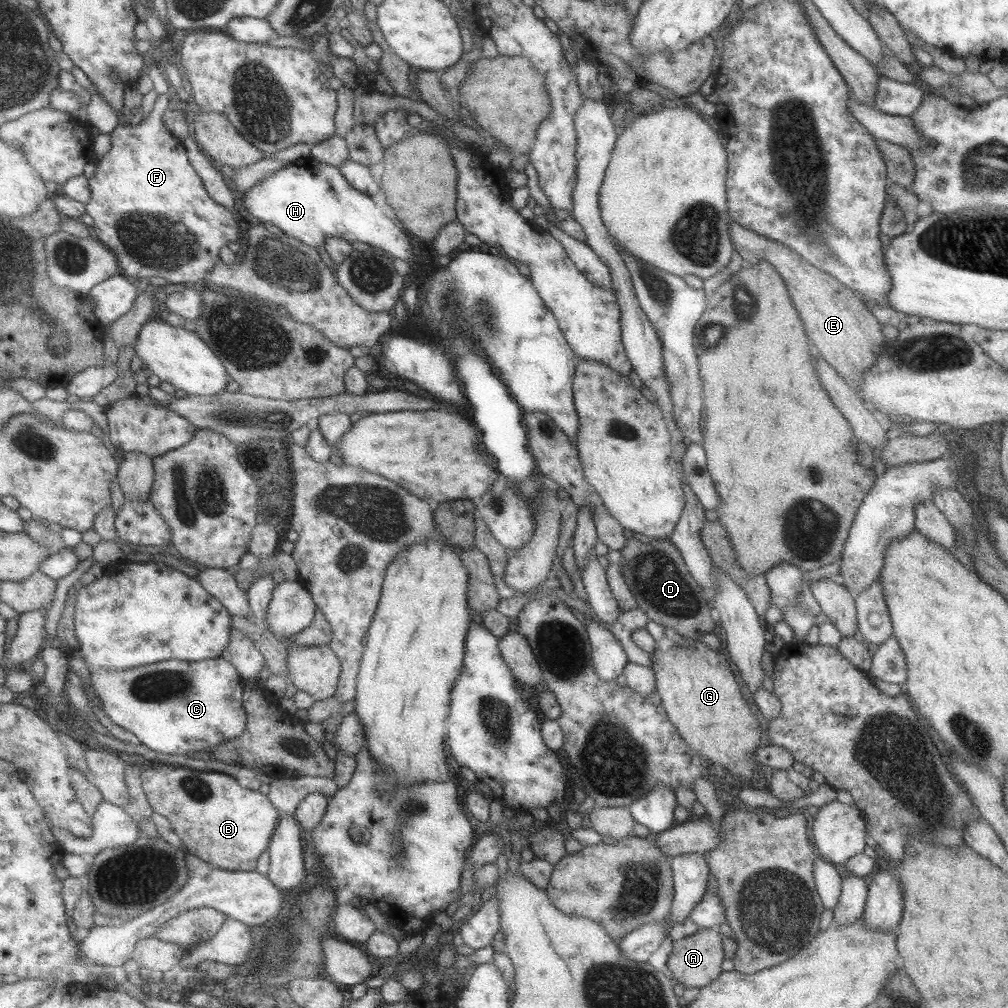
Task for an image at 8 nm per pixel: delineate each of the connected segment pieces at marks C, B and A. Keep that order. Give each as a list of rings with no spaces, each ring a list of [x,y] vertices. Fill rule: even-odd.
[[[224,658],[204,661],[168,660],[133,669],[91,669],[90,683],[102,702],[104,713],[123,729],[130,731],[153,752],[169,755],[177,761],[188,752],[208,752],[247,731],[245,712],[245,680],[237,667]]]
[[[177,762],[160,771],[157,766],[142,772],[142,785],[152,808],[166,816],[173,829],[183,839],[187,852],[206,860],[214,867],[232,871],[257,871],[261,855],[268,850],[273,834],[281,822],[282,812],[274,804],[269,794],[242,787],[230,774],[217,771],[199,771],[186,768]]]
[[[715,927],[701,928],[691,936],[683,937],[672,942],[672,949],[667,955],[665,974],[675,983],[682,984],[686,988],[701,988],[714,981],[721,974],[721,961],[723,949],[721,948],[720,933]]]

